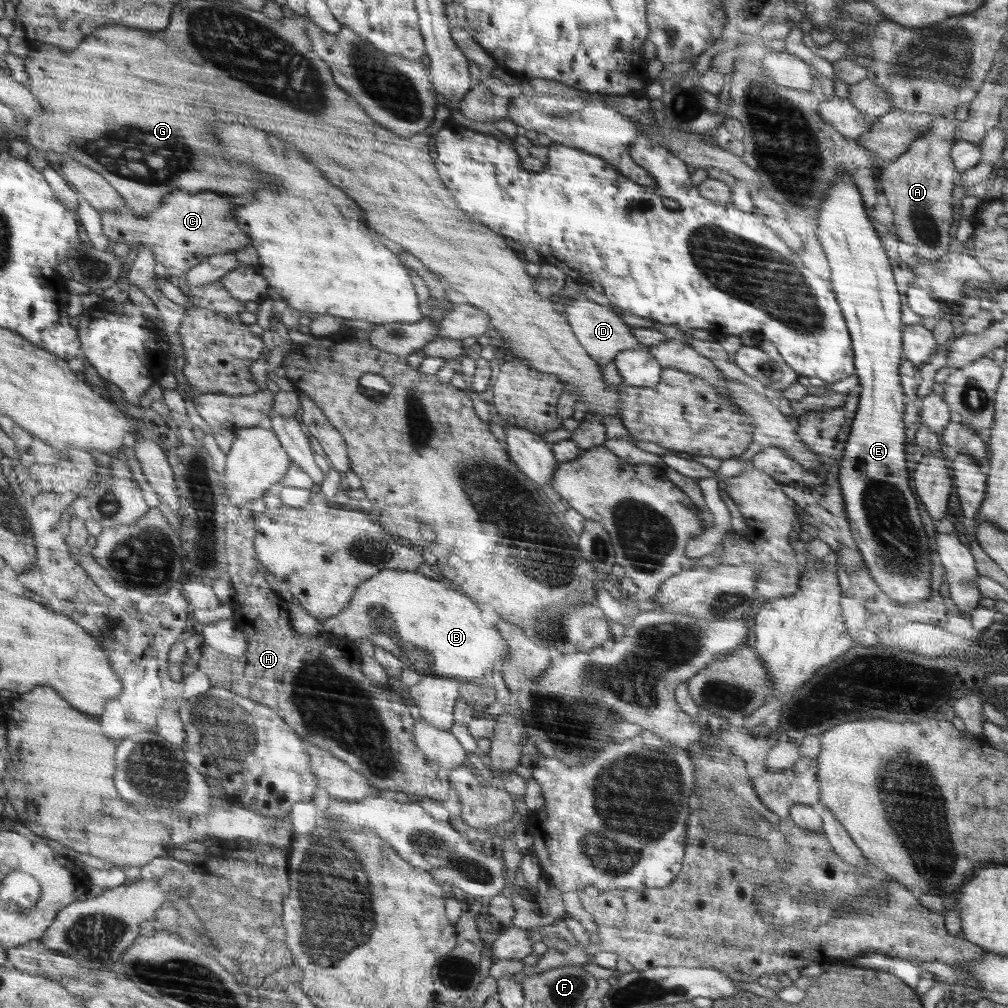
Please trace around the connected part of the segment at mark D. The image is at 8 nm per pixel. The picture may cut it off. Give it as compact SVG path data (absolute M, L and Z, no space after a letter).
M585 295L572 297L567 304L564 302L560 306L564 308L565 315L570 318L571 324L574 324L574 334L577 334L578 340L582 340L582 346L590 352L590 356L594 356L597 362L602 363L602 366L614 361L618 352L630 349L644 349L650 352L650 346L638 342L631 336L631 327L626 325L618 314L610 311L608 307L588 300Z

